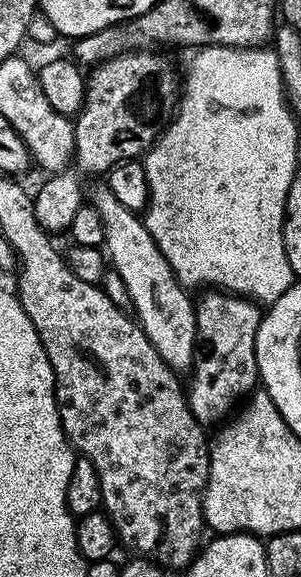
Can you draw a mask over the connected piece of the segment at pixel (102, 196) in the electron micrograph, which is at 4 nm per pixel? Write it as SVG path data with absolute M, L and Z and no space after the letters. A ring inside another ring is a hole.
M109 185L96 188L91 195L89 192L88 199L104 221L104 251L108 256L109 266L118 274L120 281L128 285L130 304L138 326L148 337L148 341L152 341L156 353L160 353L162 360L174 372L189 372L194 366L198 349L194 312L196 303L193 298L190 300L191 292L178 282L172 265L168 265L164 253L160 253L145 222L135 212L120 205L120 201L116 201L116 193L112 193Z

